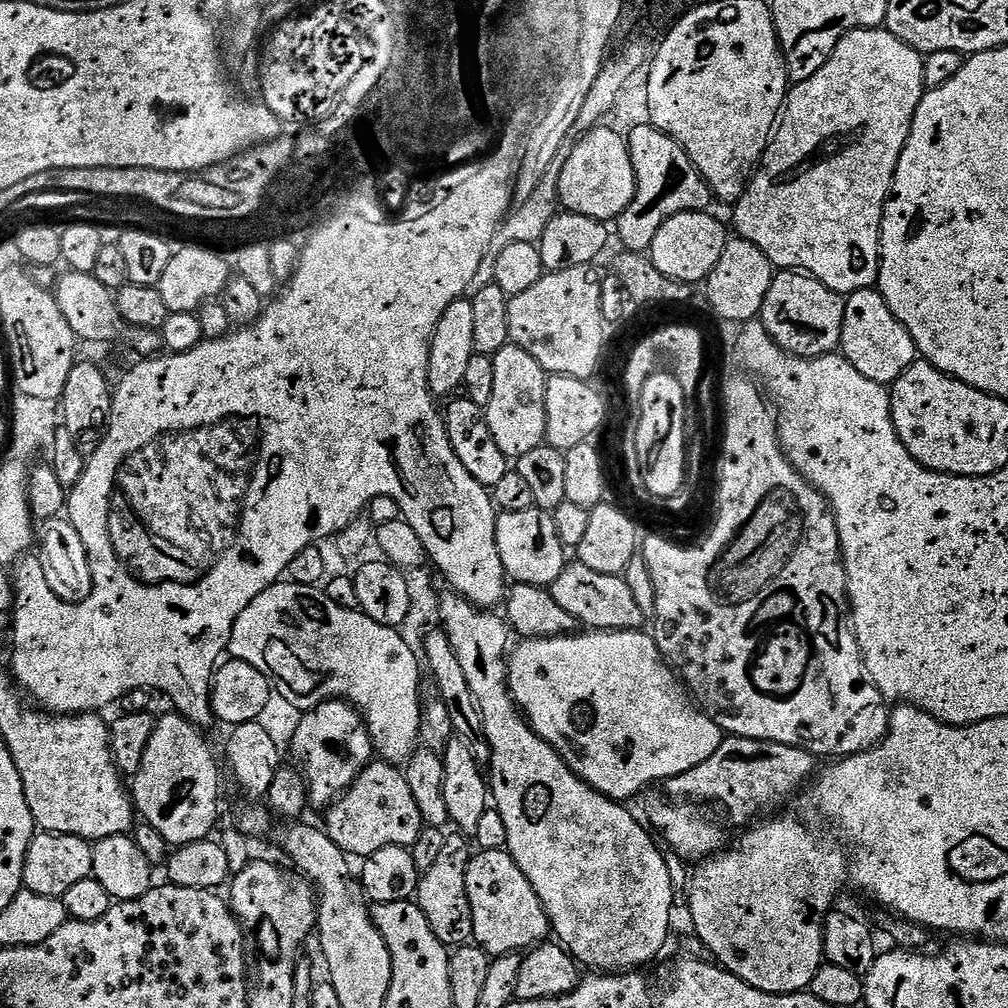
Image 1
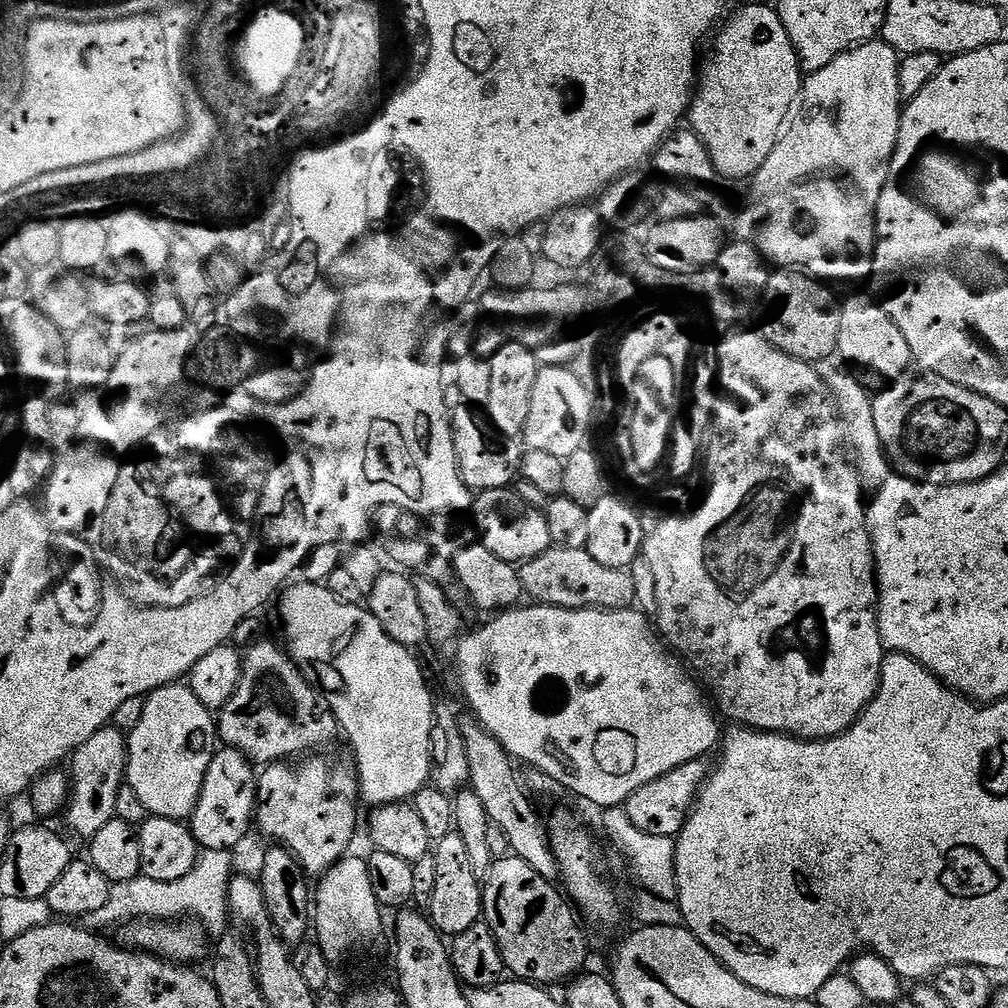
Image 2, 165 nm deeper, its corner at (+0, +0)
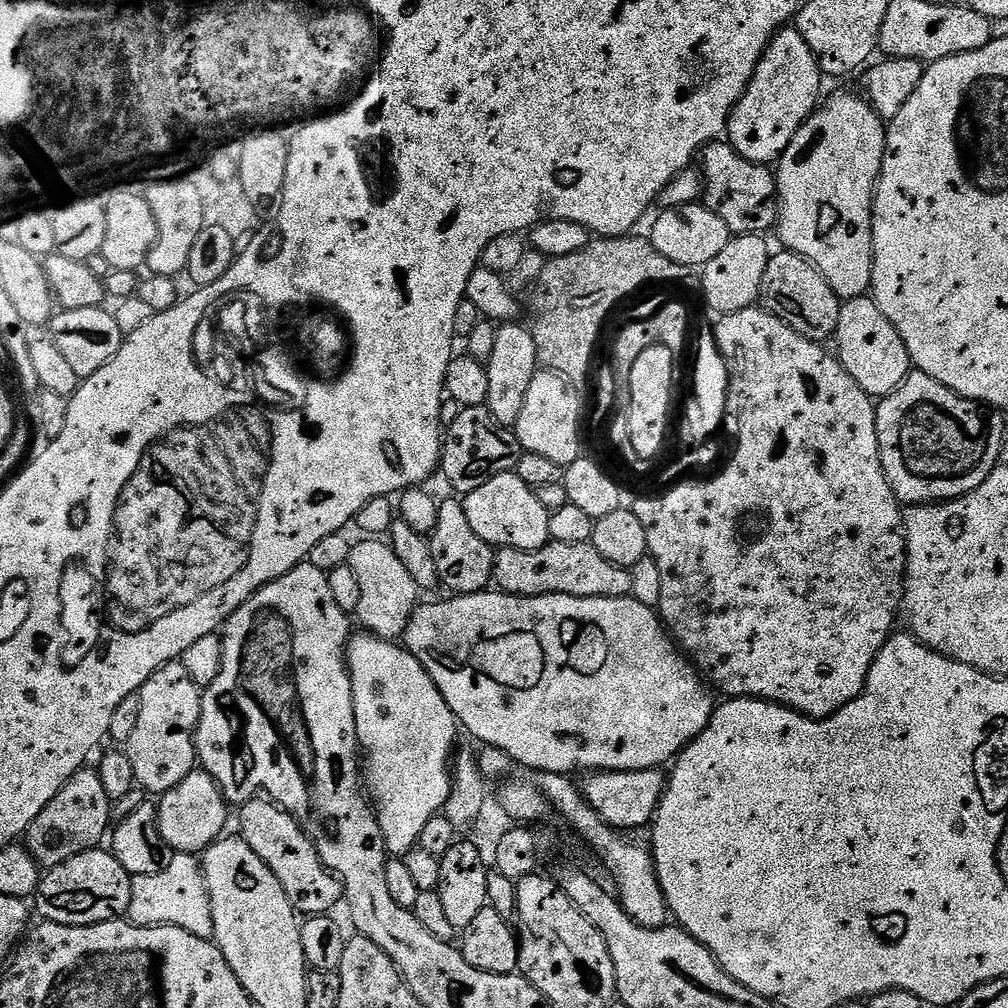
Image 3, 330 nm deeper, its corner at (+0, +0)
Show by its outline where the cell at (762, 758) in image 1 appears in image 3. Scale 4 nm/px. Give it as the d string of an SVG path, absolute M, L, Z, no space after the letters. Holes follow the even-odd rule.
M663 767L629 772L594 772L583 777L583 796L602 822L617 830L647 829L656 819L656 808L664 797L666 772Z

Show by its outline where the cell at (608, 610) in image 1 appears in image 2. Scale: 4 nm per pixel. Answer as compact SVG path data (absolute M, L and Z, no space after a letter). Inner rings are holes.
M548 548L538 558L525 560L519 565L520 586L529 601L549 608L602 608L609 612L632 608L636 603L634 594L634 578L631 571L622 568L602 566L602 562L590 558L587 548Z

